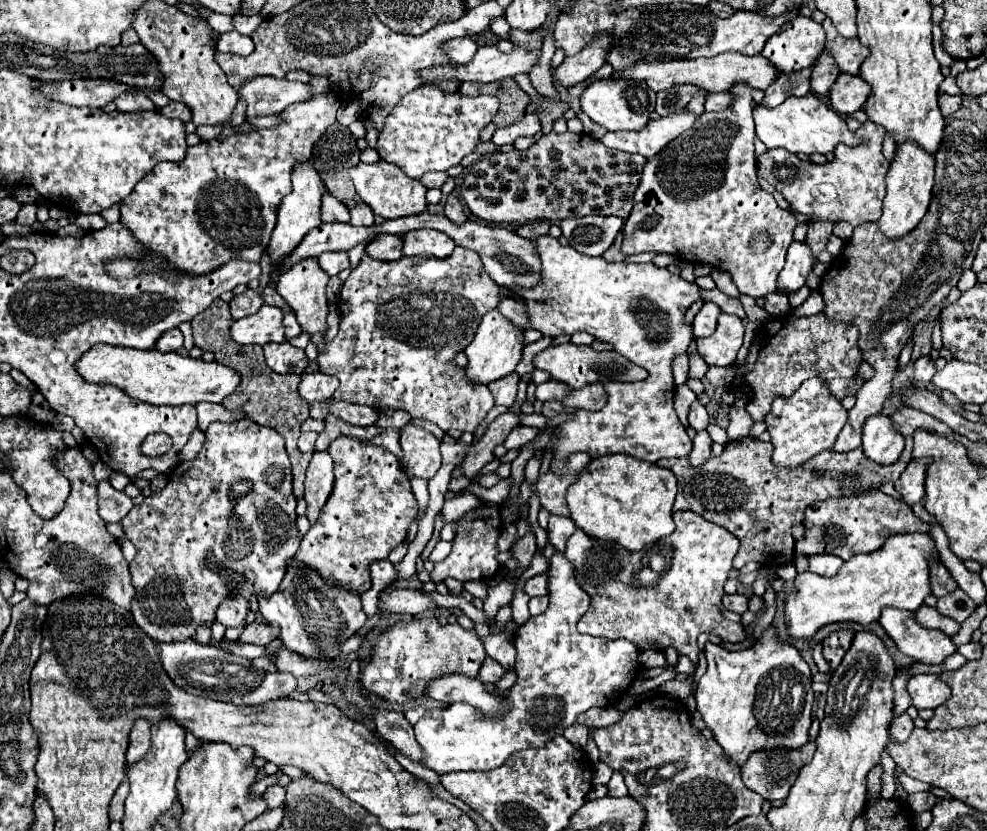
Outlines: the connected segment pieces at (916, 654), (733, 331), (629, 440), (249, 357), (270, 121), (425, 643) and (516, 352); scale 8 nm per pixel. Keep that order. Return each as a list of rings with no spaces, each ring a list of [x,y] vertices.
[[[882,610],[880,626],[894,638],[898,650],[912,656],[916,662],[942,664],[946,656],[956,652],[954,642],[940,630],[924,628],[916,622],[910,610]]]
[[[732,314],[718,316],[718,328],[708,338],[698,338],[698,354],[710,366],[730,366],[736,360],[736,354],[742,346],[744,322]]]
[[[552,236],[534,238],[534,244],[538,246],[538,254],[540,254],[540,260],[542,260],[542,280],[540,280],[540,284],[538,284],[536,288],[532,288],[532,290],[512,288],[512,296],[514,296],[516,300],[522,300],[524,306],[526,306],[526,310],[528,310],[528,314],[530,314],[530,328],[540,330],[544,336],[560,336],[560,334],[572,336],[572,334],[578,332],[578,330],[580,330],[580,332],[588,332],[588,334],[592,334],[596,340],[602,340],[602,342],[612,344],[618,354],[622,354],[622,356],[628,358],[630,362],[638,364],[638,366],[642,366],[642,368],[646,368],[646,370],[650,372],[650,376],[648,376],[646,380],[642,380],[642,382],[604,382],[604,388],[606,388],[606,392],[608,392],[608,404],[606,404],[600,412],[578,410],[570,422],[566,422],[566,424],[560,426],[562,436],[560,436],[558,444],[556,444],[554,450],[552,450],[552,452],[554,452],[552,470],[558,472],[558,474],[562,474],[562,470],[564,470],[564,466],[566,466],[566,456],[568,456],[570,452],[586,452],[586,454],[590,454],[592,458],[606,456],[606,454],[628,454],[628,456],[634,456],[634,458],[638,458],[638,460],[646,460],[646,462],[656,462],[656,460],[660,460],[660,458],[680,458],[680,456],[688,456],[690,450],[692,450],[692,440],[688,438],[686,428],[680,424],[680,420],[678,420],[678,416],[676,416],[676,412],[674,412],[674,378],[672,378],[672,366],[670,366],[670,364],[672,364],[674,356],[686,352],[688,344],[690,344],[692,338],[694,338],[694,336],[692,336],[692,326],[684,324],[684,314],[686,314],[686,310],[688,310],[696,300],[702,300],[702,290],[700,290],[694,282],[690,284],[690,282],[686,282],[684,278],[680,278],[678,274],[672,274],[668,268],[658,268],[658,266],[654,266],[652,262],[648,262],[648,264],[626,264],[626,262],[606,262],[606,260],[600,258],[600,256],[598,256],[598,258],[590,258],[590,256],[586,256],[586,254],[580,254],[580,252],[572,250],[570,246],[562,246],[562,244],[560,244],[556,238],[552,238]]]
[[[214,300],[210,308],[206,308],[202,314],[194,316],[192,320],[192,330],[194,330],[194,342],[198,348],[202,350],[210,350],[216,356],[216,362],[232,368],[234,372],[240,374],[240,392],[230,394],[230,398],[226,398],[226,402],[222,402],[222,406],[228,406],[228,410],[242,410],[250,420],[262,424],[262,426],[270,426],[276,432],[280,432],[286,440],[286,450],[292,462],[292,474],[294,474],[294,496],[300,500],[304,496],[304,472],[308,468],[308,462],[312,458],[312,454],[302,454],[296,448],[298,436],[300,436],[300,424],[310,416],[310,406],[306,400],[300,398],[298,394],[298,384],[300,384],[300,376],[296,374],[276,374],[274,370],[268,368],[268,364],[264,362],[264,354],[262,354],[262,346],[256,344],[248,344],[242,346],[238,342],[232,340],[230,336],[230,324],[232,324],[232,316],[230,316],[230,308],[224,300]]]
[[[258,116],[258,118],[248,118],[246,122],[250,122],[256,128],[270,128],[270,126],[280,124],[280,118],[278,116],[262,116],[262,118]]]
[[[414,618],[408,622],[398,622],[380,634],[374,656],[362,670],[362,682],[372,694],[388,700],[390,704],[406,704],[422,696],[430,680],[444,674],[462,672],[476,678],[484,658],[484,644],[474,630],[464,630],[460,624],[442,626],[434,618]]]
[[[498,308],[486,312],[478,326],[474,340],[464,350],[468,356],[468,366],[464,368],[468,380],[480,382],[480,384],[490,384],[492,380],[512,374],[516,370],[518,362],[522,360],[522,348],[524,348],[524,332],[514,330],[514,324],[506,316],[502,316]]]

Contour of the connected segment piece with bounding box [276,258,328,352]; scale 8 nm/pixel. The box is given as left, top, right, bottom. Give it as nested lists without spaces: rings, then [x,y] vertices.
[[[308,258],[296,266],[292,266],[290,270],[282,272],[276,284],[276,292],[286,300],[286,304],[292,308],[292,312],[298,318],[298,324],[302,326],[302,330],[306,334],[310,334],[310,340],[318,346],[318,352],[324,350],[326,342],[326,316],[328,316],[328,302],[326,302],[326,284],[328,284],[328,274],[318,266],[316,258]]]

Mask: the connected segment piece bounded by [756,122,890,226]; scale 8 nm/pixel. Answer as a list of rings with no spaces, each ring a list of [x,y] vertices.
[[[864,122],[856,136],[864,138],[862,146],[850,148],[840,144],[834,150],[834,160],[826,164],[804,162],[796,154],[788,150],[766,150],[756,158],[758,162],[758,178],[770,182],[794,208],[794,212],[808,214],[814,220],[846,220],[852,226],[860,226],[864,222],[876,222],[882,214],[882,200],[886,196],[884,176],[888,172],[890,162],[882,156],[882,126],[874,122]]]

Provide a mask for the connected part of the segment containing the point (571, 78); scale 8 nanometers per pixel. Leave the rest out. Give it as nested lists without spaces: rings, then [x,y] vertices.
[[[606,32],[596,34],[596,40],[590,46],[586,46],[580,54],[564,58],[564,62],[554,72],[554,82],[564,88],[570,88],[588,80],[596,70],[602,68],[606,54],[610,52],[610,46],[612,46],[610,34]]]

